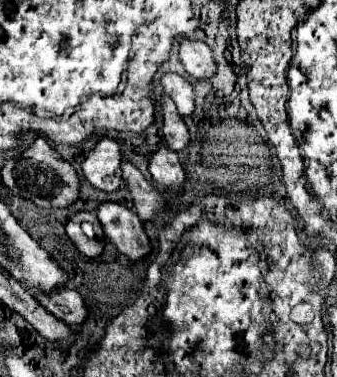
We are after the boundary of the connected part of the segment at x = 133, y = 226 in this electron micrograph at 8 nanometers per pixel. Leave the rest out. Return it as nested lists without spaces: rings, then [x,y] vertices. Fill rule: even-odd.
[[[99,203],[97,219],[101,221],[107,239],[129,259],[141,259],[151,251],[141,219],[121,203]]]

